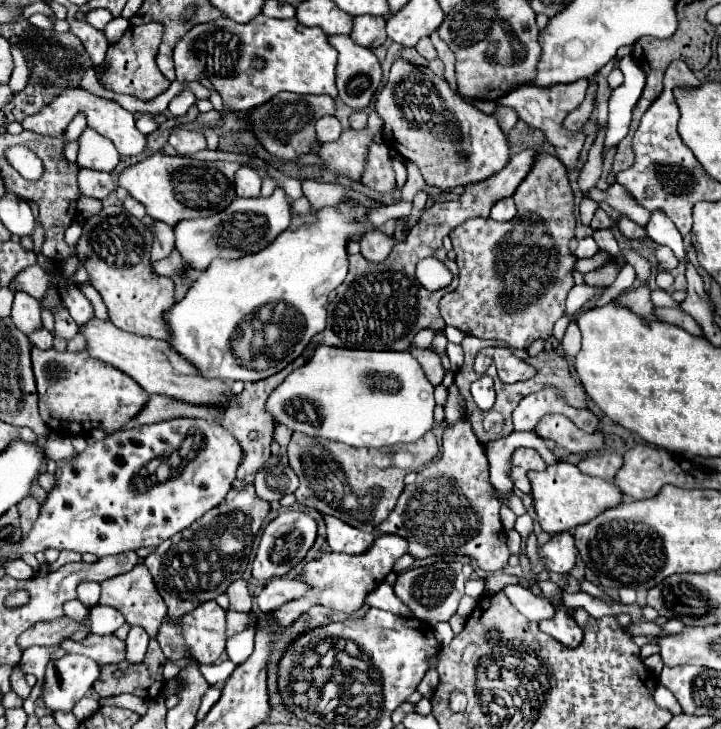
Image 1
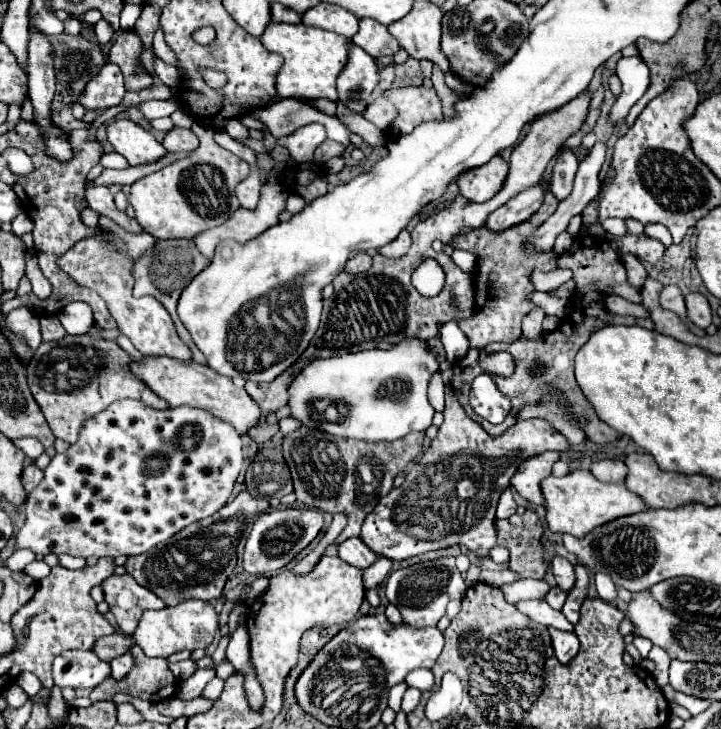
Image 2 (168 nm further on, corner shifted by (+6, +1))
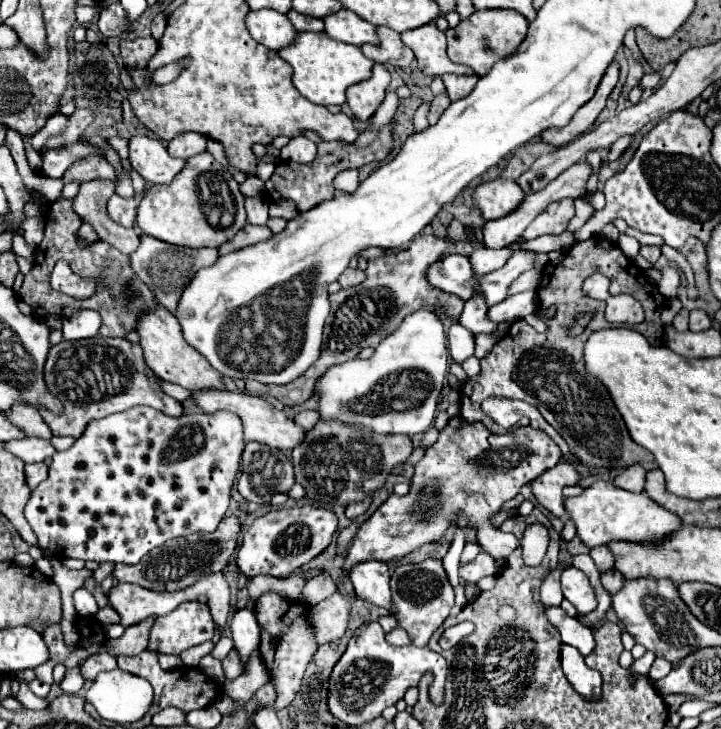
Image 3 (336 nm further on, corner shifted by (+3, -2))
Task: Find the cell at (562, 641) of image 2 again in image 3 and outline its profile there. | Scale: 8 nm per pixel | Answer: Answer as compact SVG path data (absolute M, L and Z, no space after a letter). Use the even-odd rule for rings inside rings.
M568 644L562 646L562 668L564 668L568 682L574 686L574 690L584 700L600 700L600 696L602 696L600 672L590 670L584 664L584 656Z

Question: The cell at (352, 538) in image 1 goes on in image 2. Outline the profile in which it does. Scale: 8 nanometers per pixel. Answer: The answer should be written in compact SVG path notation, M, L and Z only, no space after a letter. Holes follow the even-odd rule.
M359 537L339 543L337 549L339 549L339 557L345 563L355 565L359 569L367 569L369 565L373 565L377 561L377 555L371 549L367 549L367 545L363 545L363 541Z

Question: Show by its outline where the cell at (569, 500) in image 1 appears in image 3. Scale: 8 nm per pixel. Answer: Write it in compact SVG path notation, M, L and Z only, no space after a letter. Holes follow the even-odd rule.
M598 480L590 488L586 488L576 498L566 498L566 510L570 512L572 520L576 522L578 536L588 548L610 544L614 540L622 542L662 542L670 534L674 534L682 520L680 516L672 514L670 510L662 508L646 494L634 494L614 486L612 482Z

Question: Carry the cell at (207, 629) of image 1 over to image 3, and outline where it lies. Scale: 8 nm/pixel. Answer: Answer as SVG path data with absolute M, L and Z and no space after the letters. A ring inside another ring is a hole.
M192 600L180 604L174 612L156 618L150 630L148 650L156 654L180 654L212 640L214 634L216 626L208 604Z

